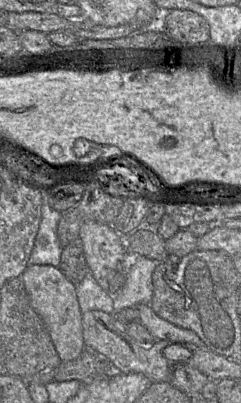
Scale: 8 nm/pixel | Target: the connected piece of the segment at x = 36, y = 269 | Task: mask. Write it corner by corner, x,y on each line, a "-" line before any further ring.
47,264
28,265
21,275
30,304
40,316
62,362
77,359
86,349
83,339
82,312
72,283
59,267

